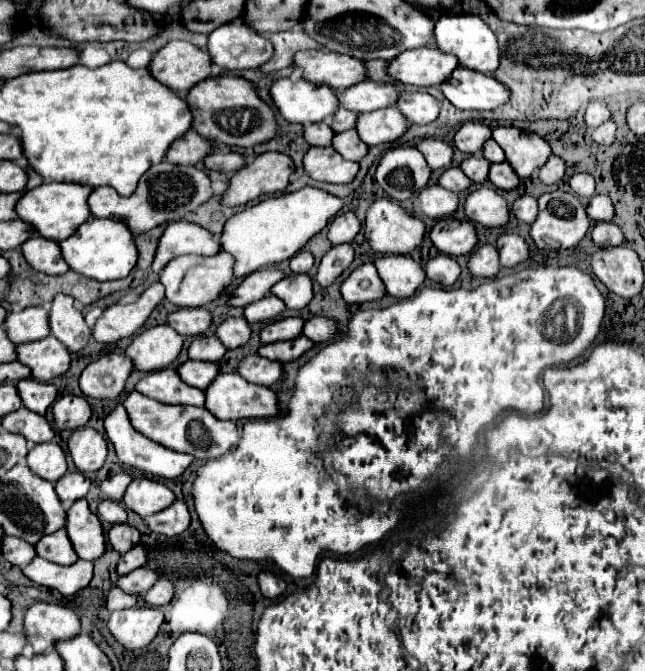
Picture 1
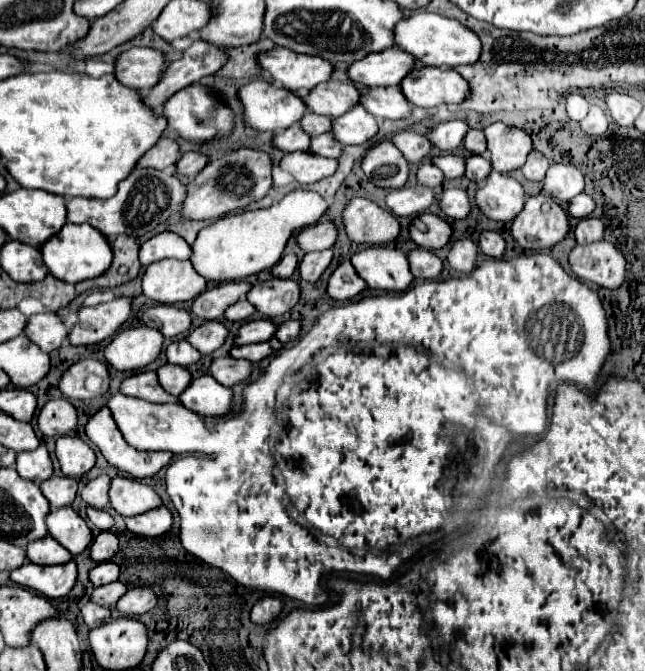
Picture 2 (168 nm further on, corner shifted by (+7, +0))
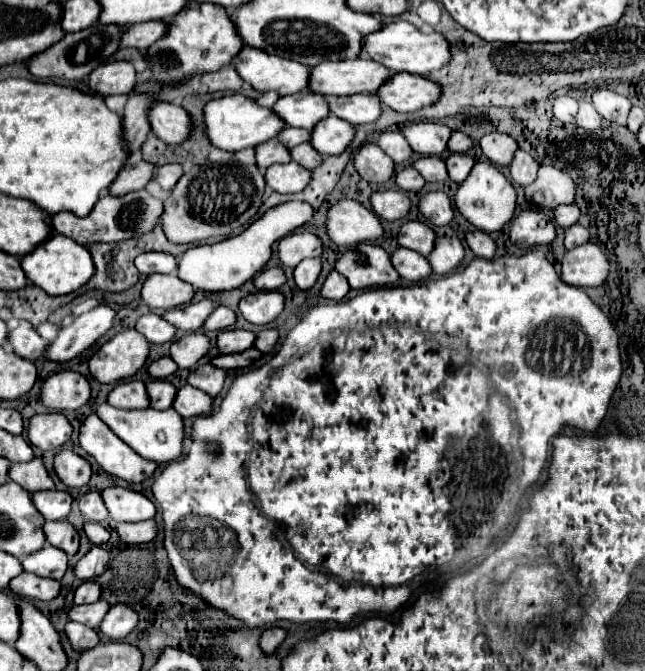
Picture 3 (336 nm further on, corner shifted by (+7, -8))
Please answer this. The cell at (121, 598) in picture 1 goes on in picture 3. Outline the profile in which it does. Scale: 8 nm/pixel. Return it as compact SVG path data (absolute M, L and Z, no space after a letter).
M69 621L65 625L65 633L73 645L73 649L79 649L79 651L85 651L85 649L91 649L99 643L99 633L91 627L85 627L83 623L73 623Z

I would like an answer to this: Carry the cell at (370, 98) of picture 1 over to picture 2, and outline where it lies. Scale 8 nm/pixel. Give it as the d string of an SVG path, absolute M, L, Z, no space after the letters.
M325 81L301 97L311 113L335 119L357 103L357 89L339 81Z

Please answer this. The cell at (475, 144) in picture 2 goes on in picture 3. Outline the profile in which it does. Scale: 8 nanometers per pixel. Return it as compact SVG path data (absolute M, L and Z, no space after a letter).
M455 131L449 139L449 151L451 153L467 153L469 149L473 149L473 139L465 133L459 133Z

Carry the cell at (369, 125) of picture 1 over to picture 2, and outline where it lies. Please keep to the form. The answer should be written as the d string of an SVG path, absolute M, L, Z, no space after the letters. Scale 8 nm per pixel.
M351 107L347 113L331 121L331 135L341 145L361 145L377 133L377 123L363 107Z

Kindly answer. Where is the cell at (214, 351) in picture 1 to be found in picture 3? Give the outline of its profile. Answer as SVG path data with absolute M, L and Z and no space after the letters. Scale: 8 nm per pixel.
M169 355L153 361L153 363L147 367L147 371L149 371L149 375L151 375L153 379L167 379L167 377L173 375L177 369L179 369L179 367L173 363L173 359L171 359Z

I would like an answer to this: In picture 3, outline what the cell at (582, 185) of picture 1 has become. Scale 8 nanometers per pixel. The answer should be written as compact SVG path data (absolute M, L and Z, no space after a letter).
M543 165L539 169L537 179L525 187L527 199L541 209L553 209L559 205L567 205L575 201L577 185L575 181L553 165Z

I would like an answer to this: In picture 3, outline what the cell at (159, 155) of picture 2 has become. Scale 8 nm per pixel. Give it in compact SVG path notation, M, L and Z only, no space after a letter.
M141 153L131 155L125 167L119 171L117 179L113 181L113 185L109 187L109 191L113 195L125 195L129 191L143 189L153 179L153 171L157 171L157 165L145 161Z

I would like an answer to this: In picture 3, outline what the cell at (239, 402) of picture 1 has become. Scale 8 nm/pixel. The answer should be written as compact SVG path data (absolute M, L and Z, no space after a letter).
M181 387L173 401L173 409L183 417L197 417L207 415L213 411L213 397L205 395L203 391L195 391L195 387Z

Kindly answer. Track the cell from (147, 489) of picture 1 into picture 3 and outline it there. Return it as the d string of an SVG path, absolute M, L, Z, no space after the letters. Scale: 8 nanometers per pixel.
M107 487L101 493L105 507L109 509L109 515L117 523L135 523L153 519L157 513L157 507L141 493L129 489L129 487Z

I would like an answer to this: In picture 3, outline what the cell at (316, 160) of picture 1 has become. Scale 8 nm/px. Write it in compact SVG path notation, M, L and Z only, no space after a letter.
M289 161L285 165L271 165L265 171L265 181L267 187L271 187L277 193L297 193L311 183L311 175L311 169Z

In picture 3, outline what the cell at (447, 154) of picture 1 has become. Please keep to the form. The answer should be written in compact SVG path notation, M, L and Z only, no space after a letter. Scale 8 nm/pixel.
M385 131L379 135L377 145L397 163L403 165L413 157L413 149L409 147L409 143L405 141L405 137L399 131Z

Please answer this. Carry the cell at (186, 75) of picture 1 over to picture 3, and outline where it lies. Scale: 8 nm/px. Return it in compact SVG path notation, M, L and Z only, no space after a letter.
M129 61L103 63L89 75L91 91L107 95L129 95L137 85L137 71Z

